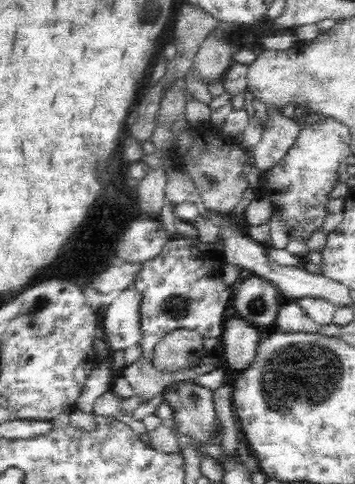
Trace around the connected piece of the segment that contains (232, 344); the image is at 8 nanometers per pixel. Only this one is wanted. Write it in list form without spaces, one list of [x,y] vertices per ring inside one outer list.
[[[234,317],[224,322],[220,340],[224,346],[225,368],[238,373],[252,363],[261,337],[249,322]]]

